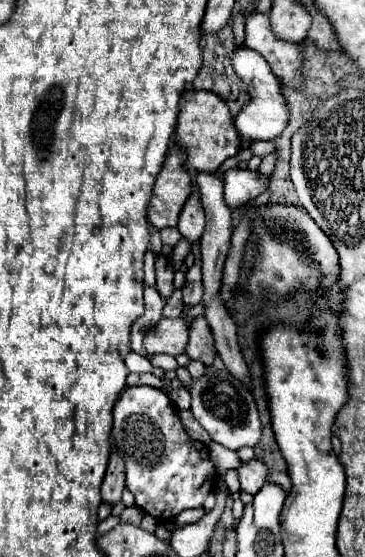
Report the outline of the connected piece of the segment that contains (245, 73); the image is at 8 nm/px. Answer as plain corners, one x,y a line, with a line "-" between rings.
237,46
231,54
231,66
235,74
243,80
251,94
251,102
239,112
235,118
235,128
243,140
273,140
287,126
287,104
283,102
283,94
279,92
279,80
267,66
267,62
247,46

